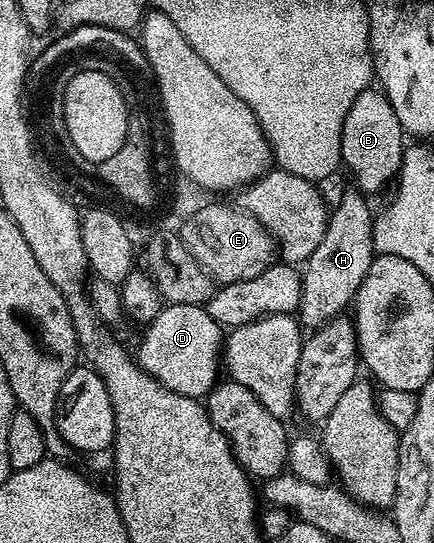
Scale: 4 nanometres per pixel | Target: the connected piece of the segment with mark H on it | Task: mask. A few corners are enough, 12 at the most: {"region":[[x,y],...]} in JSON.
{"region":[[355,187],[306,260],[297,315],[321,327],[354,302],[375,258]]}

